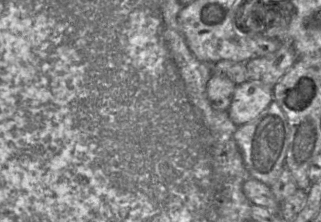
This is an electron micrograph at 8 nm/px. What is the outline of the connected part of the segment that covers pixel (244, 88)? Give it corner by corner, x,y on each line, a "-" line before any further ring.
245,81
236,85
227,111
231,120
240,126
255,119
273,101
272,86

